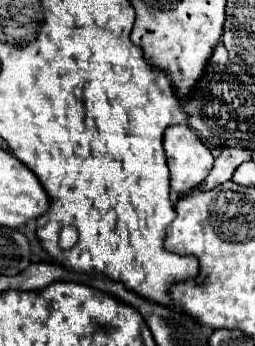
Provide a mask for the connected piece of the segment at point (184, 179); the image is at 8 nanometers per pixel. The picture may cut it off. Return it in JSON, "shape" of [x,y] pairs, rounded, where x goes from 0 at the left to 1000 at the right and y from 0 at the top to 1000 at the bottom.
{"shape":[[[682,358],[651,370],[643,434],[675,549],[698,561],[761,549],[831,491],[839,457],[824,428],[792,416],[737,358]]]}

